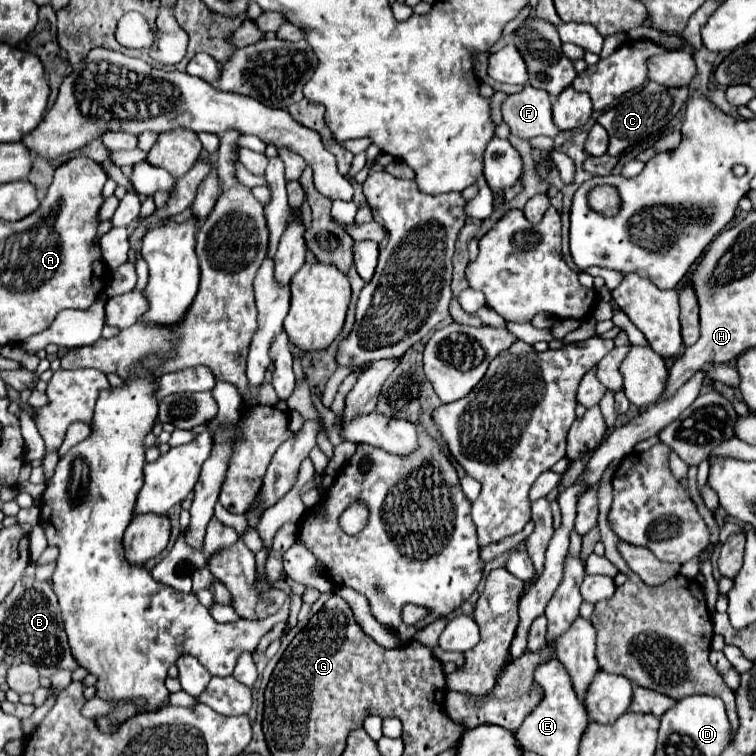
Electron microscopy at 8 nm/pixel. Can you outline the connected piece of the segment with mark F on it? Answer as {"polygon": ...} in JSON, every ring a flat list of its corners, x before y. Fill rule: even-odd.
{"polygon":[[524,86,522,92,510,94,502,104,502,116,510,132,524,140,540,134,554,138,558,134,552,122,550,94,532,86]]}

